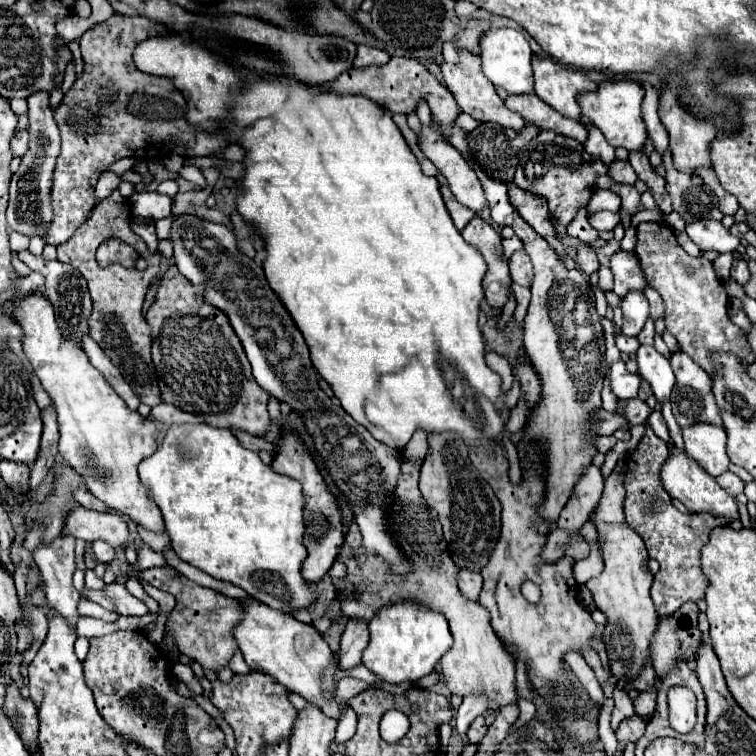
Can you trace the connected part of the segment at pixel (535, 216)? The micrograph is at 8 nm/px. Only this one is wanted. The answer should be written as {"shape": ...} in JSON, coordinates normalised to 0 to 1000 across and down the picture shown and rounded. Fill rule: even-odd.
{"shape":[[[679,242],[673,245],[673,266],[681,274],[681,279],[716,311],[726,319],[726,324],[737,332],[739,340],[747,337],[747,329],[742,319],[734,311],[734,298],[724,284],[724,271],[716,261],[705,261],[702,255],[681,247]]]}

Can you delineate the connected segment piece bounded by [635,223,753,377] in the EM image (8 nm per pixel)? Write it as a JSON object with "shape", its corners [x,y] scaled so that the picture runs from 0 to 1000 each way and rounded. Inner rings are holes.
{"shape":[[[848,295],[843,300],[840,337],[848,348],[856,374],[880,398],[882,438],[898,451],[901,464],[925,480],[938,499],[946,496],[946,470],[970,467],[980,480],[993,478],[996,467],[988,454],[988,443],[964,422],[964,393],[959,388],[956,372],[946,364],[940,345],[933,340],[909,337],[896,321],[890,303],[885,303],[880,295]],[[909,358],[917,364],[909,364]]]}

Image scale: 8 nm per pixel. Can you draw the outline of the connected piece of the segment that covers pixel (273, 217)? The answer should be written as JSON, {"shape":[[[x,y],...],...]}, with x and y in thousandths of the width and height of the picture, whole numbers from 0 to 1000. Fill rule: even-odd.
{"shape":[[[224,49],[224,52],[194,52],[181,60],[179,70],[179,86],[200,99],[218,99],[224,102],[231,115],[245,126],[250,147],[247,147],[247,160],[279,171],[287,163],[279,160],[292,160],[300,157],[303,168],[300,173],[306,176],[306,184],[327,197],[324,218],[327,226],[316,245],[321,247],[321,261],[313,263],[313,279],[327,287],[327,292],[335,292],[337,300],[343,300],[348,316],[351,316],[351,329],[353,329],[353,343],[348,348],[351,366],[358,377],[361,385],[366,385],[369,396],[390,422],[396,438],[403,446],[403,454],[409,456],[411,478],[417,488],[425,493],[425,499],[438,509],[443,525],[451,530],[451,538],[472,557],[478,560],[496,581],[504,586],[520,591],[522,597],[530,597],[536,591],[536,583],[546,578],[552,567],[560,567],[565,575],[570,573],[604,573],[615,586],[634,586],[639,589],[644,602],[652,602],[652,589],[657,586],[660,578],[668,570],[668,554],[673,552],[673,541],[655,541],[655,533],[668,525],[671,520],[663,515],[663,499],[649,491],[642,480],[642,448],[634,435],[634,411],[636,411],[636,398],[642,393],[639,388],[639,366],[644,361],[642,345],[636,335],[618,324],[610,313],[610,308],[602,303],[589,269],[581,255],[581,242],[575,234],[560,231],[549,205],[544,202],[541,194],[536,194],[536,184],[528,173],[528,168],[520,163],[517,152],[507,149],[507,142],[499,136],[478,128],[478,126],[435,126],[435,123],[422,123],[411,126],[409,118],[388,104],[369,104],[369,102],[351,102],[343,110],[335,110],[324,118],[316,115],[316,99],[311,99],[311,91],[292,81],[287,73],[279,73],[269,62],[245,57],[237,49]],[[583,478],[589,478],[602,496],[612,507],[591,507],[589,493],[583,488]]]}

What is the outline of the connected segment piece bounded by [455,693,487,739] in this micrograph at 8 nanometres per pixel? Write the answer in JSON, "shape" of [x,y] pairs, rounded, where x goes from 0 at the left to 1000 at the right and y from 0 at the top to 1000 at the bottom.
{"shape":[[[630,917],[611,927],[604,946],[602,946],[602,970],[607,978],[615,978],[620,959],[626,956],[628,948],[634,948],[644,939],[644,923],[642,919]]]}

